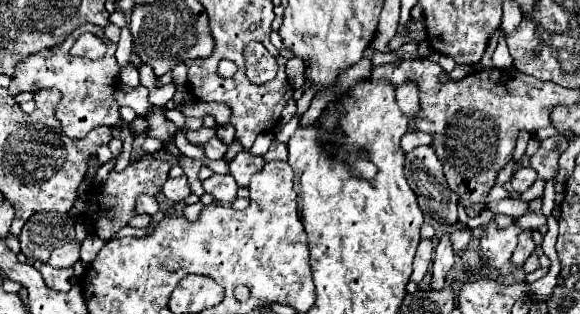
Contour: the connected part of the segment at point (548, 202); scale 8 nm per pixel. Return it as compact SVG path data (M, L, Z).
M556 177L552 180L546 182L544 192L543 192L543 204L542 204L542 213L548 218L553 209L555 209L555 190L554 185L557 183Z

